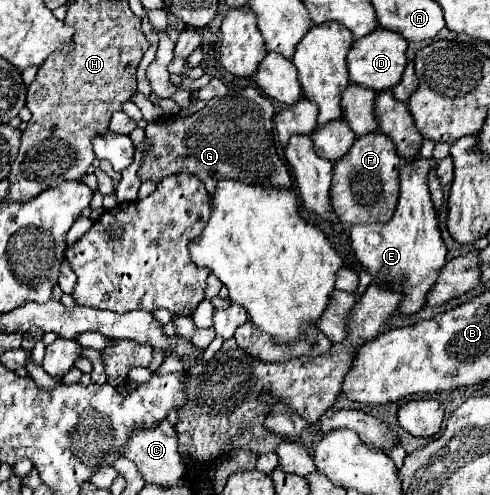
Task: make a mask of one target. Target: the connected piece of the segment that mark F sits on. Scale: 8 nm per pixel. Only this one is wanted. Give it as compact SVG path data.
M383 132L357 138L351 150L333 164L331 208L337 218L345 226L389 220L399 200L399 168L401 158L395 152L395 144Z

